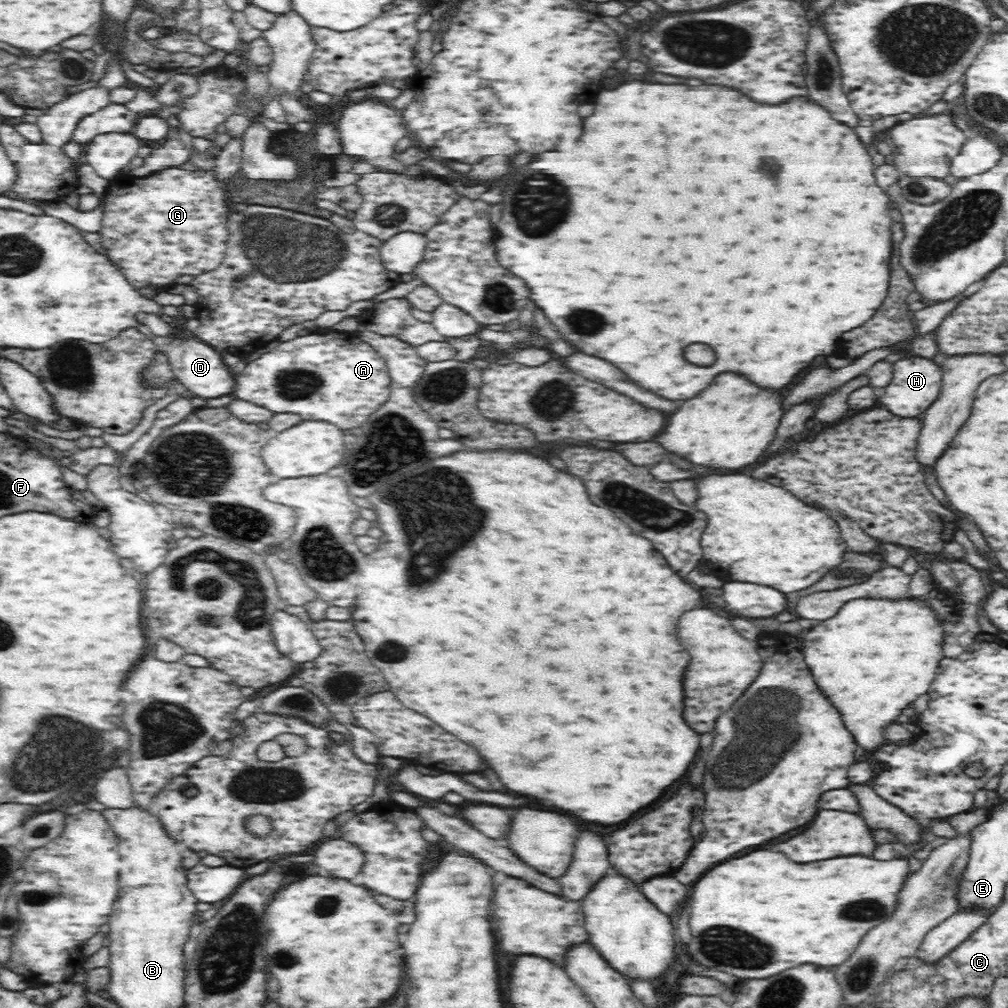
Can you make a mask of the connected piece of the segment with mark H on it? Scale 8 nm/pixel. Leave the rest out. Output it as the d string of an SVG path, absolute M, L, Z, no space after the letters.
M908 356L893 362L892 382L879 391L880 402L894 416L915 418L925 412L940 395L943 383L943 367L931 358Z

